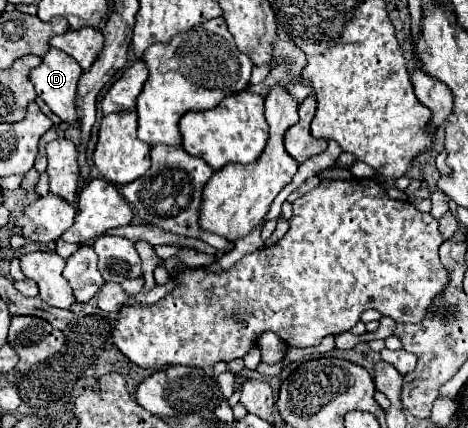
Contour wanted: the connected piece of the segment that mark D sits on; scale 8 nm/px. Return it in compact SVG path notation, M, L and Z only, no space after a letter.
M51 49L39 67L31 71L31 81L37 95L47 103L47 107L61 117L61 121L77 123L77 83L83 69L71 55L59 49Z

